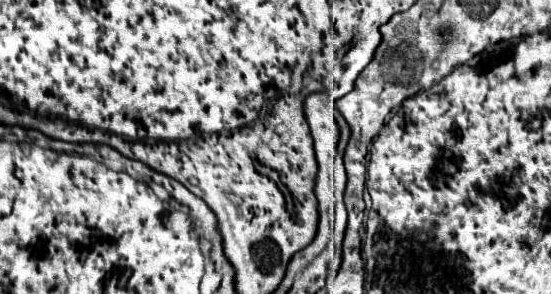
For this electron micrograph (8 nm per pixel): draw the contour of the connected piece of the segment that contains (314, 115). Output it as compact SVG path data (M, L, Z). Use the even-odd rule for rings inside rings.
M317 92L305 100L305 118L315 140L315 156L319 166L333 162L335 144L339 138L339 126L333 114L333 100L327 92Z

